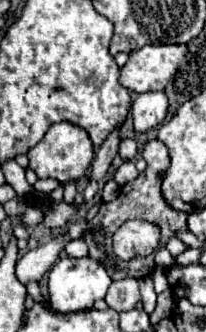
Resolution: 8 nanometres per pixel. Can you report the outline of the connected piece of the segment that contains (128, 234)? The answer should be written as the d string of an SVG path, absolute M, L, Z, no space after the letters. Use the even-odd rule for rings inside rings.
M139 219L129 220L114 233L114 253L130 261L134 257L146 257L158 249L160 243L160 228L149 222L139 222Z

